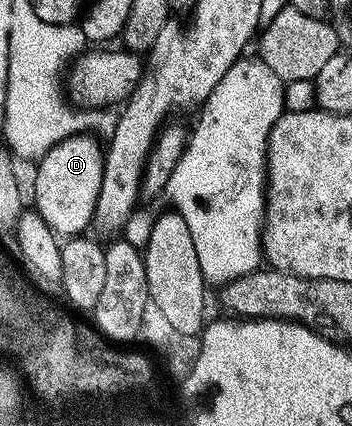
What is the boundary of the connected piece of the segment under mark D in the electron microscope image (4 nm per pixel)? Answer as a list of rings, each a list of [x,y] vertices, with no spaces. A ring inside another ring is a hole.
[[[79,135],[69,137],[53,145],[46,156],[37,162],[38,174],[34,177],[34,201],[33,208],[37,209],[39,215],[50,230],[63,238],[69,239],[87,232],[91,228],[94,219],[94,208],[96,199],[100,195],[100,183],[102,182],[102,163],[104,160],[103,146],[98,146],[93,141],[93,136]]]

